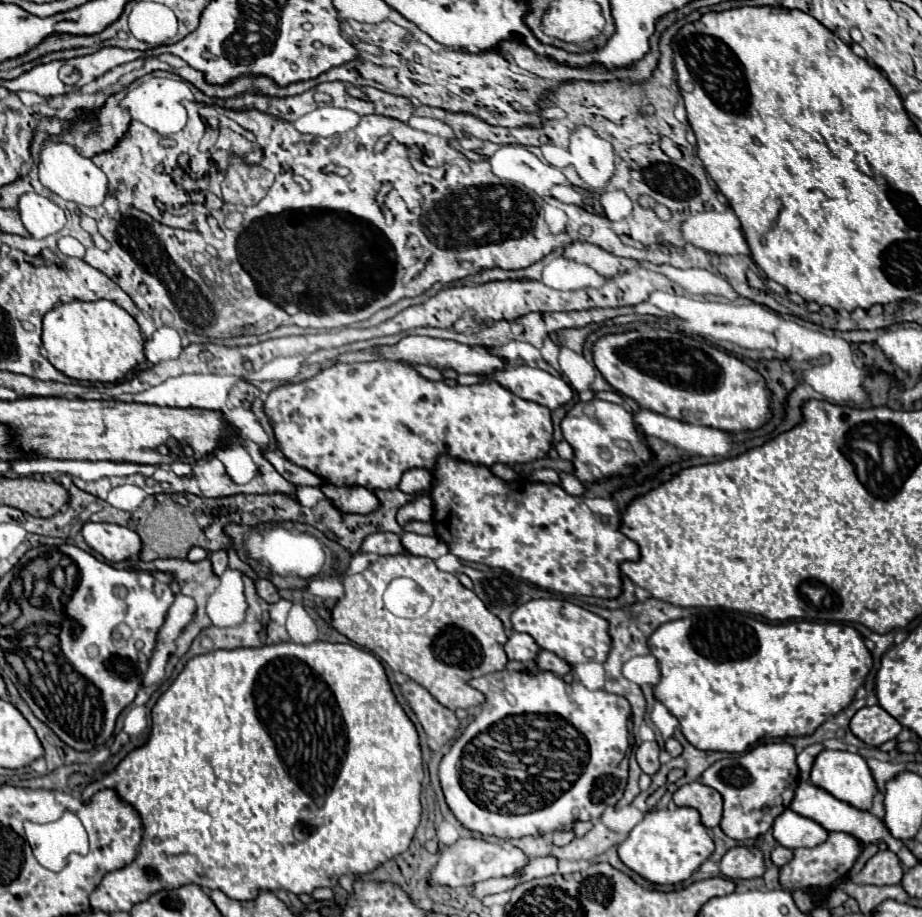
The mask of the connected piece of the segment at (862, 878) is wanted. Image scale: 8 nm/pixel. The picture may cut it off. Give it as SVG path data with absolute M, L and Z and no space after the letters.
M878 851L852 881L864 885L898 885L902 871L902 863L892 851Z

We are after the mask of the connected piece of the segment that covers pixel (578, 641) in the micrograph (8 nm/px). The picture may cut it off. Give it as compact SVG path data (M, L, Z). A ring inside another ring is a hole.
M532 599L514 611L510 621L512 621L514 631L530 633L534 637L534 641L538 641L540 649L552 651L554 655L562 657L570 665L584 663L586 657L582 655L582 651L588 647L594 649L594 653L596 653L594 661L604 663L608 657L608 651L610 651L608 623L602 617L598 617L574 603L568 603L564 599Z

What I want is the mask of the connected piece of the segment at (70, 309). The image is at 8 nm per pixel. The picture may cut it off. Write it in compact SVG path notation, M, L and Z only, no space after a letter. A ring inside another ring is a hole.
M72 301L44 315L42 345L46 359L66 377L88 383L116 383L128 371L140 365L144 355L144 337L136 319L114 301Z

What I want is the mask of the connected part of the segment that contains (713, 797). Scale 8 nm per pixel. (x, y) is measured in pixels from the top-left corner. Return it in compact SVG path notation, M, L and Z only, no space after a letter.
M694 781L680 787L674 793L674 803L678 807L692 807L700 813L700 821L706 829L714 829L722 819L722 797L718 791Z

